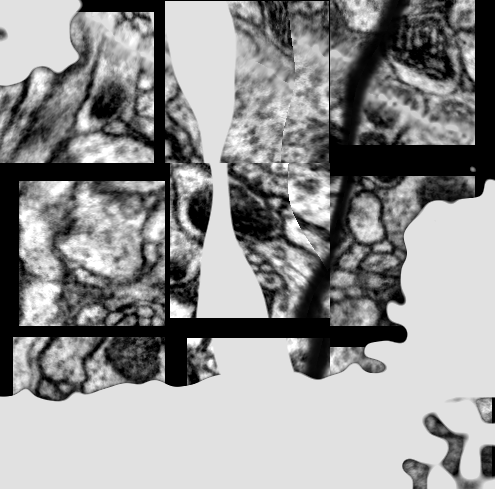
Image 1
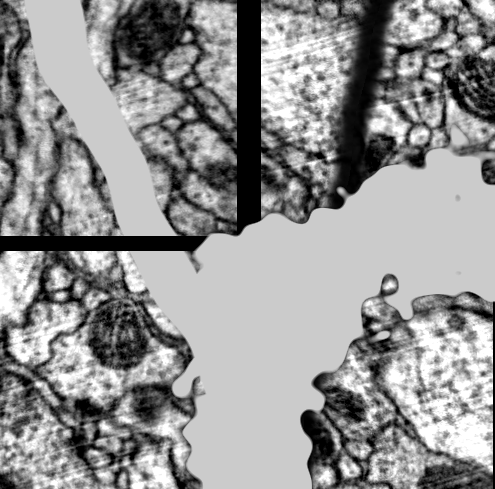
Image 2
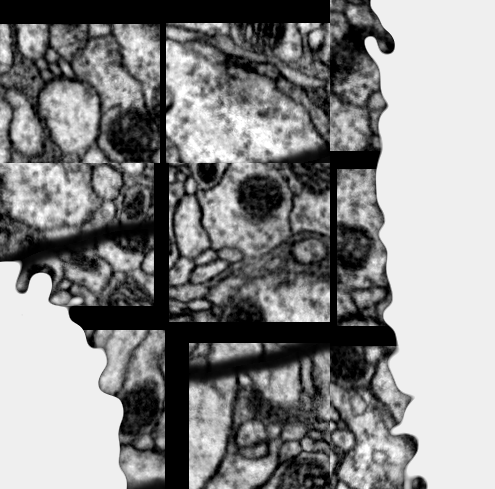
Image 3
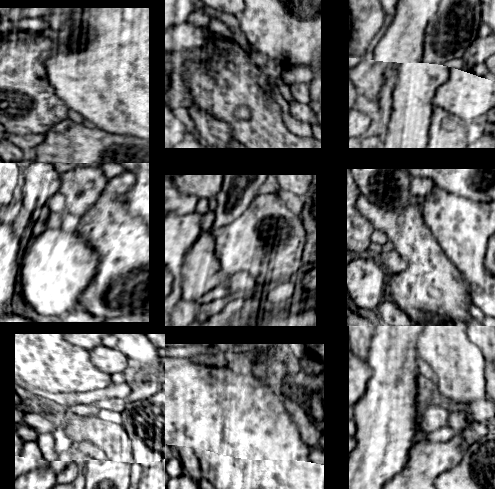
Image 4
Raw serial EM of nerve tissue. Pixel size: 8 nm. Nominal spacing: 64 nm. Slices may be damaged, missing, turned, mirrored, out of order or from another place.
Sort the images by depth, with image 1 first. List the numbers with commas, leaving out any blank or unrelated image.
1, 3, 4, 2

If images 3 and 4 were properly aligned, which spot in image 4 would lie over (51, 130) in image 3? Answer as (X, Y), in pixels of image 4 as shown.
(25, 286)

